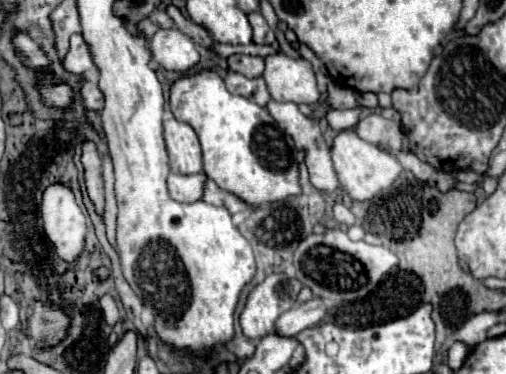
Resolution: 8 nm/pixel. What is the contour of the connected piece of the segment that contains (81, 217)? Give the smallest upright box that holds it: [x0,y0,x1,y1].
[42,182,88,264]

